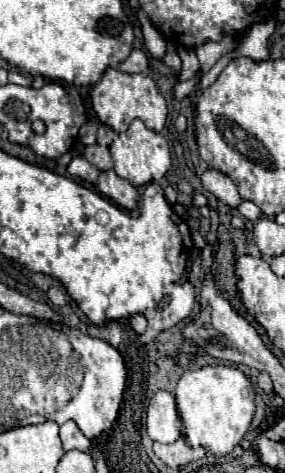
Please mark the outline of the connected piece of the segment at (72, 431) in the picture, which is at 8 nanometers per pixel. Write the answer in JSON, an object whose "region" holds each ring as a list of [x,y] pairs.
{"region":[[[66,421],[60,427],[60,439],[62,439],[64,451],[72,451],[72,449],[88,451],[88,447],[90,447],[90,441],[80,433],[80,429],[76,427],[74,421]]]}

